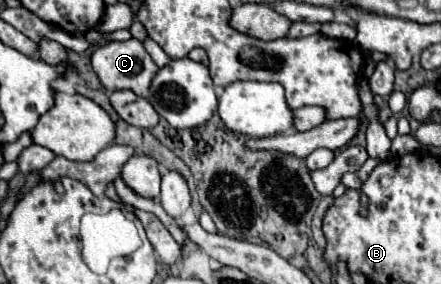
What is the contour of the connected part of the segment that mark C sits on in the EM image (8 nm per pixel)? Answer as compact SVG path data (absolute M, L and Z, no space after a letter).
M132 38L128 42L114 42L114 44L100 46L92 54L92 68L106 90L112 90L112 92L114 90L132 90L140 98L148 98L150 82L158 72L158 66L150 58L150 54L144 50L142 42L136 38Z

